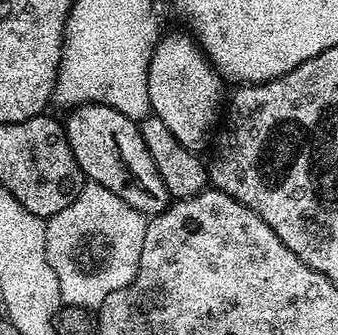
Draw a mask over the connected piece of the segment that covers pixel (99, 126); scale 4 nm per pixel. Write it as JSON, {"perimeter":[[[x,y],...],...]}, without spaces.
{"perimeter":[[[75,105],[67,113],[70,114],[64,117],[66,138],[87,179],[108,188],[145,215],[163,213],[172,204],[168,187],[164,187],[152,155],[148,155],[148,147],[144,147],[139,122],[107,105]]]}

